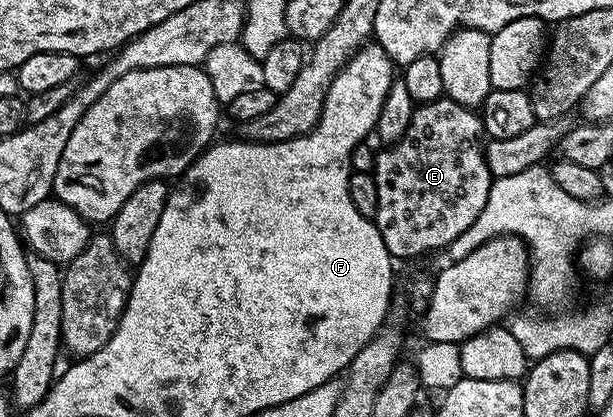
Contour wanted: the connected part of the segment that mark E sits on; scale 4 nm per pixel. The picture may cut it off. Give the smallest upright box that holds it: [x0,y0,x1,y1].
[373,95,493,258]

